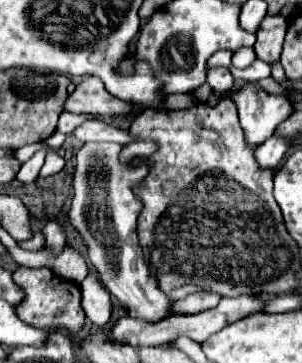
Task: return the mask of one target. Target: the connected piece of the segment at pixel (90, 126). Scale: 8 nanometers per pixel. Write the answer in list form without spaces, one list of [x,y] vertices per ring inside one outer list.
[[[84,121],[80,127],[74,129],[74,137],[82,143],[88,143],[88,141],[114,141],[120,145],[132,143],[132,137],[128,135],[128,131],[108,127],[100,121]]]

